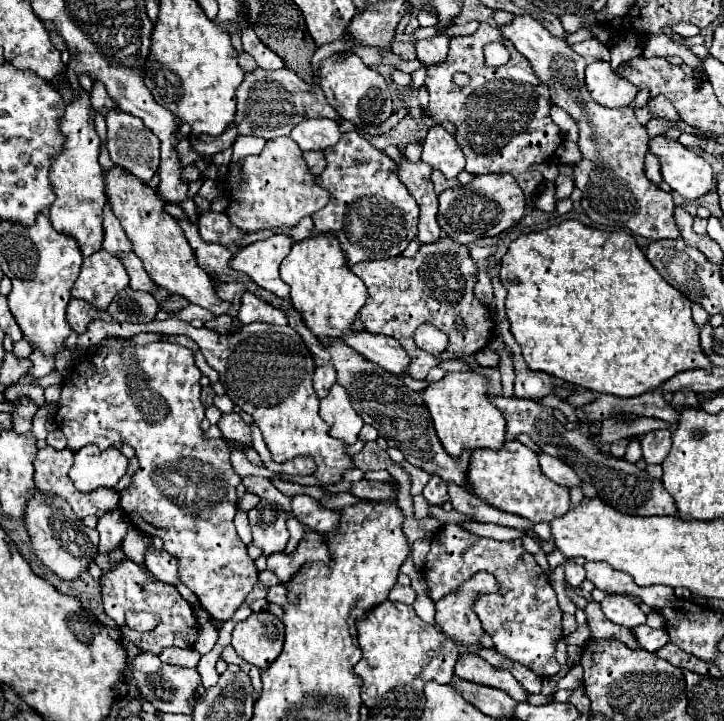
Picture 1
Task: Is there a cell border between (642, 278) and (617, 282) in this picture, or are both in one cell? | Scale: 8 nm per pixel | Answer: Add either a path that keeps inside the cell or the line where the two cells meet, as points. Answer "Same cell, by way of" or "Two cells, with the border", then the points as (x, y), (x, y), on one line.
Same cell, by way of (629, 279)

